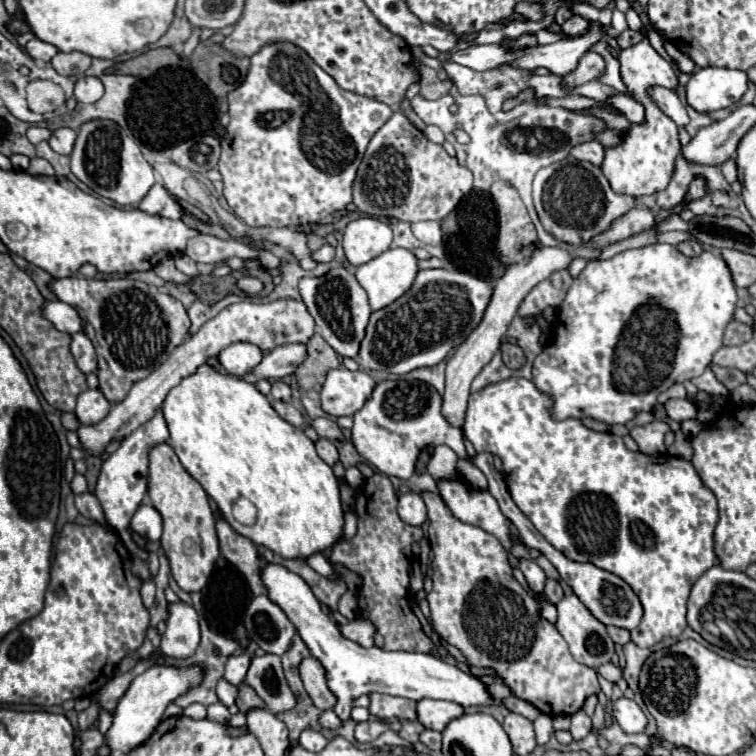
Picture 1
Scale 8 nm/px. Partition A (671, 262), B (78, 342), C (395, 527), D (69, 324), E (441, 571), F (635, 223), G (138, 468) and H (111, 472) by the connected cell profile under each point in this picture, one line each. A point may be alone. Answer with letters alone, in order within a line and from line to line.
A
B
C
D
E
F
G H

